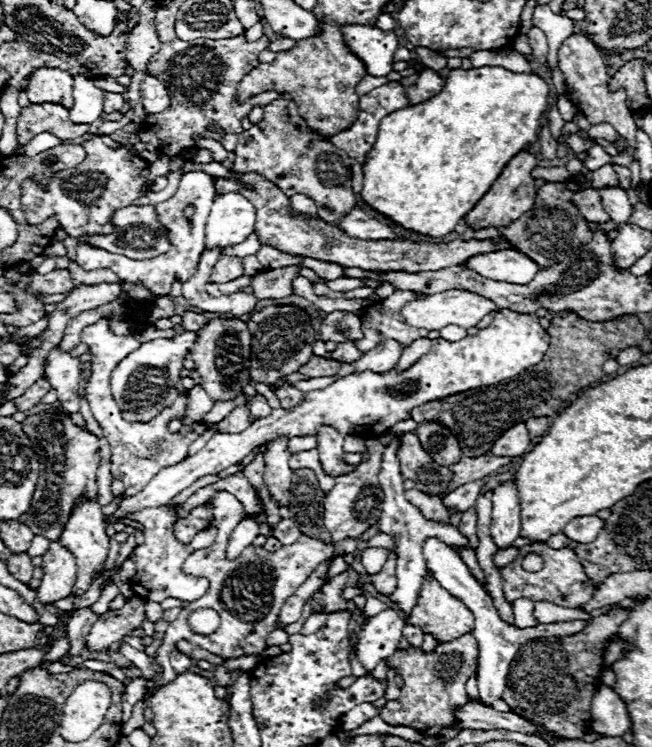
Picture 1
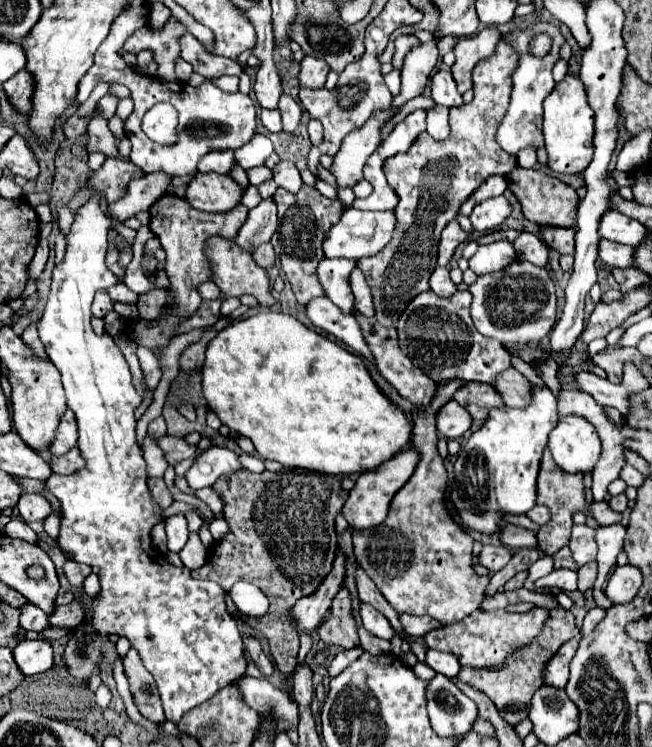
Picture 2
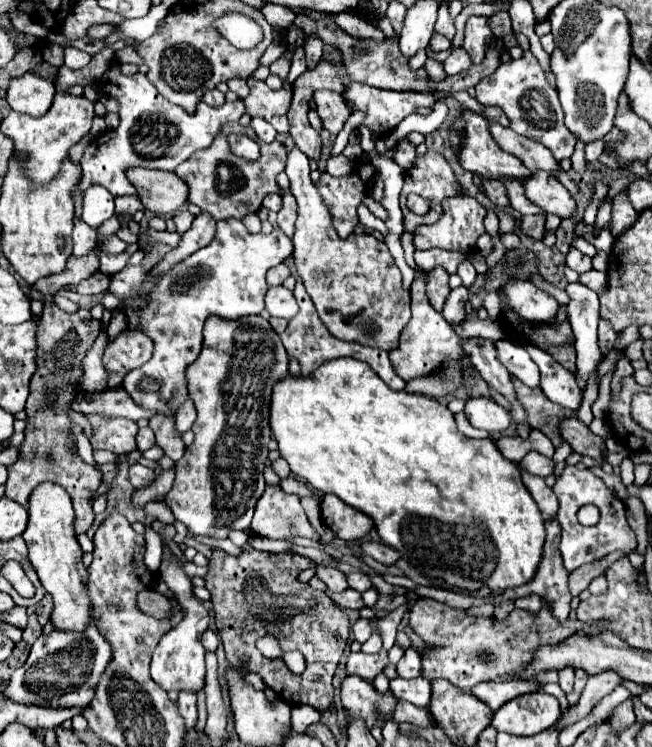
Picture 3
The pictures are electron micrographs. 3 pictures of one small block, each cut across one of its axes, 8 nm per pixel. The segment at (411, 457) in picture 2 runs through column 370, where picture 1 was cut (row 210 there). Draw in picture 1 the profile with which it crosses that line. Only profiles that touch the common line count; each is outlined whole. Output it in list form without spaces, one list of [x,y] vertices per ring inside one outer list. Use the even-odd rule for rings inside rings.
[[[520,152],[520,156],[514,156],[514,160],[510,160],[510,164],[504,168],[502,176],[498,176],[498,180],[492,184],[490,192],[486,192],[486,196],[482,196],[482,200],[466,214],[466,224],[474,230],[480,228],[488,228],[488,226],[508,226],[514,220],[518,220],[524,212],[528,212],[534,206],[534,196],[536,196],[536,184],[534,178],[530,176],[530,170],[536,166],[536,160],[532,154],[528,152]]]

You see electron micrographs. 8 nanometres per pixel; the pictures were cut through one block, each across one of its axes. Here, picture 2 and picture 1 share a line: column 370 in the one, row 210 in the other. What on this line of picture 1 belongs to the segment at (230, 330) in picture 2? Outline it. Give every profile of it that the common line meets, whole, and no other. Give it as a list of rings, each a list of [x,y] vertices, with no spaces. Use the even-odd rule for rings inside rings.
[[[502,66],[452,70],[436,96],[416,106],[396,110],[380,122],[376,144],[368,152],[364,164],[360,198],[402,228],[426,236],[444,236],[452,232],[490,190],[504,166],[538,140],[548,98],[548,84],[532,72],[510,72]]]

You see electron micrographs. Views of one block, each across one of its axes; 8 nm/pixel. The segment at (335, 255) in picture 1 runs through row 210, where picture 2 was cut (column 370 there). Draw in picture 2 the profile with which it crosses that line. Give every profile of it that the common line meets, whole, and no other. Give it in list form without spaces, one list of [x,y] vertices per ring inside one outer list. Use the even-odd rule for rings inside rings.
[[[500,40],[496,52],[482,60],[476,68],[474,68],[474,100],[470,104],[462,104],[458,108],[450,108],[450,136],[444,142],[436,142],[428,132],[422,132],[418,136],[418,140],[412,144],[412,148],[406,154],[398,154],[392,156],[384,162],[384,174],[388,178],[388,184],[396,190],[400,202],[396,206],[396,230],[392,236],[390,246],[386,246],[382,252],[378,252],[376,256],[370,258],[360,258],[358,260],[358,268],[364,272],[368,286],[372,288],[372,298],[374,298],[374,310],[376,310],[376,320],[386,326],[392,328],[396,326],[402,310],[424,290],[428,290],[428,280],[430,274],[436,268],[436,252],[438,252],[438,242],[440,242],[440,232],[444,230],[444,226],[456,218],[460,206],[466,202],[466,198],[488,178],[494,174],[510,174],[512,168],[516,166],[516,158],[512,154],[506,154],[494,136],[494,130],[498,126],[498,120],[502,120],[506,108],[508,108],[508,100],[510,100],[510,90],[512,90],[512,82],[510,82],[510,74],[514,72],[514,68],[518,66],[518,54],[512,50],[512,46],[508,46],[506,42]]]

